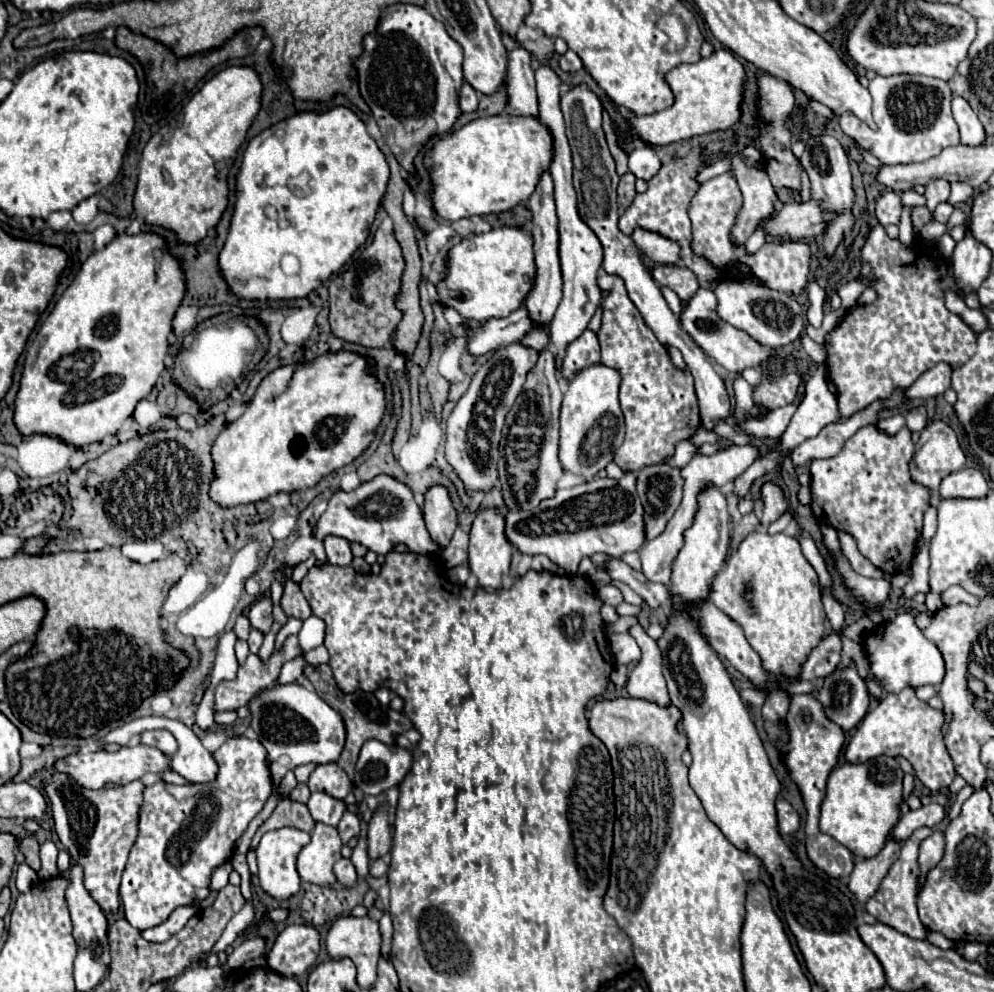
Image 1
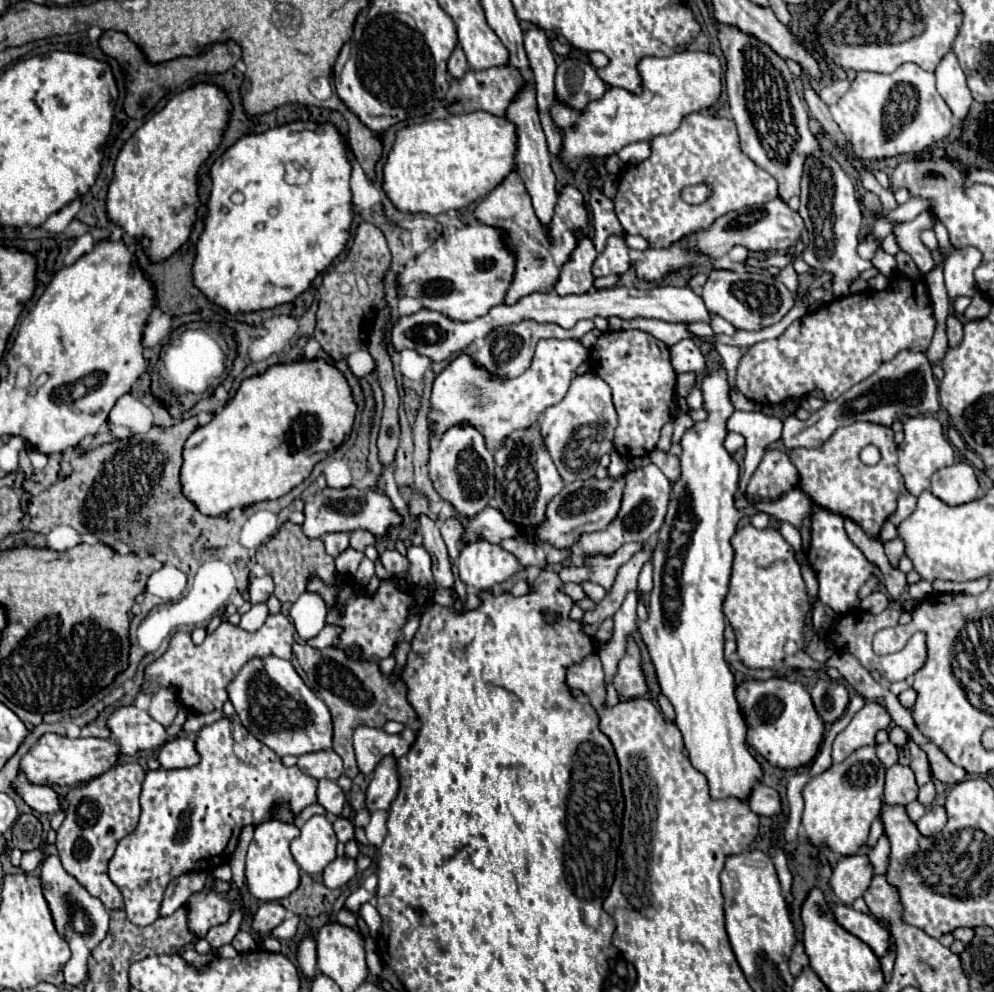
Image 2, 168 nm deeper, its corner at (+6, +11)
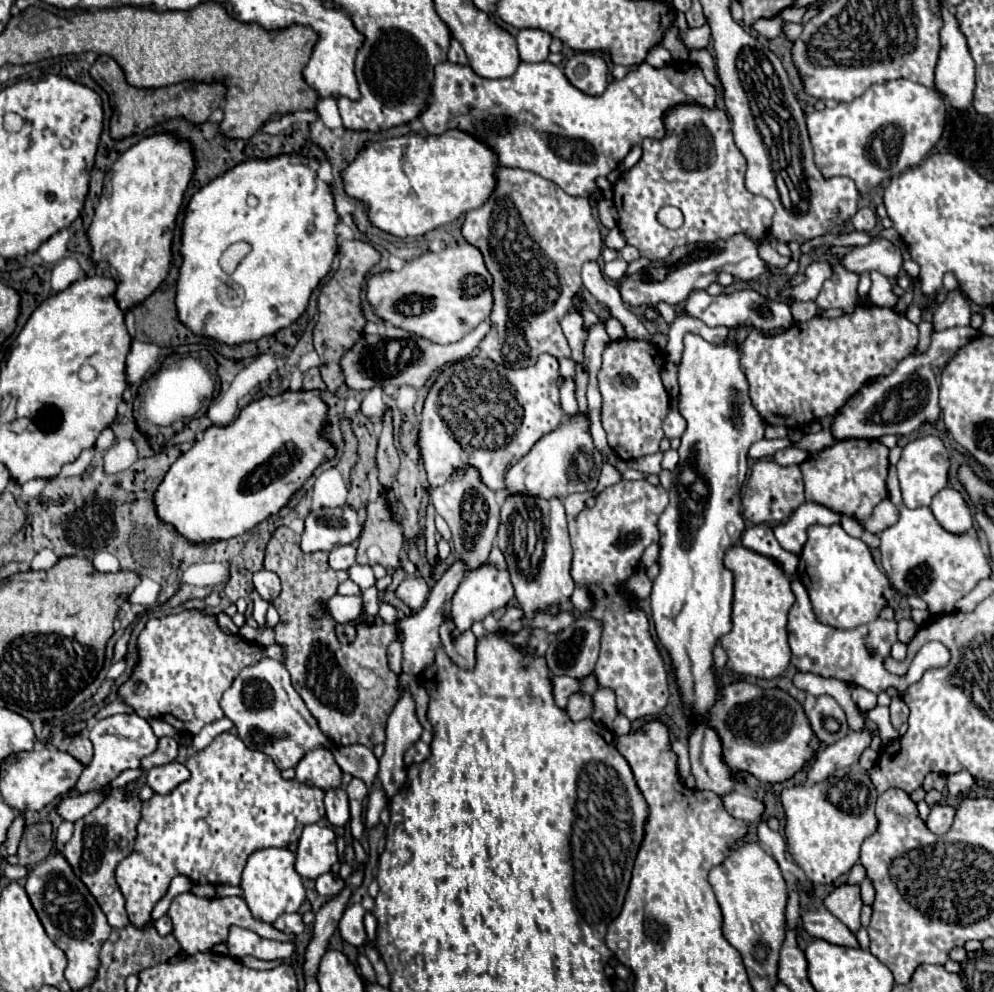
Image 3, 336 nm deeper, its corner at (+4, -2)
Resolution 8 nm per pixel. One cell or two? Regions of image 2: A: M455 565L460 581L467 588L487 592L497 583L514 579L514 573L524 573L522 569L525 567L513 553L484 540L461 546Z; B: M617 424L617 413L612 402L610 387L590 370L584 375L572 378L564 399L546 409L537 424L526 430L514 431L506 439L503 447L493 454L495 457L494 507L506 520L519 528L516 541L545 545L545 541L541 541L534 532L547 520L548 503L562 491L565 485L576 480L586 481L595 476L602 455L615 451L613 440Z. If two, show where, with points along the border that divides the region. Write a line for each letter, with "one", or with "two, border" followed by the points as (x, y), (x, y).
A: one
B: two, border (537, 424), (542, 444), (565, 484)

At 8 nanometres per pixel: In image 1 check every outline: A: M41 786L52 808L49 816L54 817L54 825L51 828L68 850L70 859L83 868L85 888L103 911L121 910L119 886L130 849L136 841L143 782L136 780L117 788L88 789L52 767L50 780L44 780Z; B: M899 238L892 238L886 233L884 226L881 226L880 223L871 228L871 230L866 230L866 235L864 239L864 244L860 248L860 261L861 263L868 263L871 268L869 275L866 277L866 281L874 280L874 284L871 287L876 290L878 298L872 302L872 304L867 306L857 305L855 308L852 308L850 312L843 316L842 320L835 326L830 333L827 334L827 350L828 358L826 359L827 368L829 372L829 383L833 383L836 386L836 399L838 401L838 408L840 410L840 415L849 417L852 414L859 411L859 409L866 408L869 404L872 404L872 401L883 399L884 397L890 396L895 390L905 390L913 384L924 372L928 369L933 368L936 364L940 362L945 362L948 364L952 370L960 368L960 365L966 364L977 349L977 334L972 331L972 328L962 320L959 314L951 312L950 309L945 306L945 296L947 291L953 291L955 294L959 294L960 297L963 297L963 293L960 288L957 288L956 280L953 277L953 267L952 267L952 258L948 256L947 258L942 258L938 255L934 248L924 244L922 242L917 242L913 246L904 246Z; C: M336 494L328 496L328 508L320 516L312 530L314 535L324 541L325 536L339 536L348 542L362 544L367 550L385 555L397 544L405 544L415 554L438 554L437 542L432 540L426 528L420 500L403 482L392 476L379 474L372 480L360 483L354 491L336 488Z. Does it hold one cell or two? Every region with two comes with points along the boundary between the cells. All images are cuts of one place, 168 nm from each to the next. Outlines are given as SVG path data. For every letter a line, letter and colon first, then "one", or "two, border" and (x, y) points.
A: one
B: one
C: one

